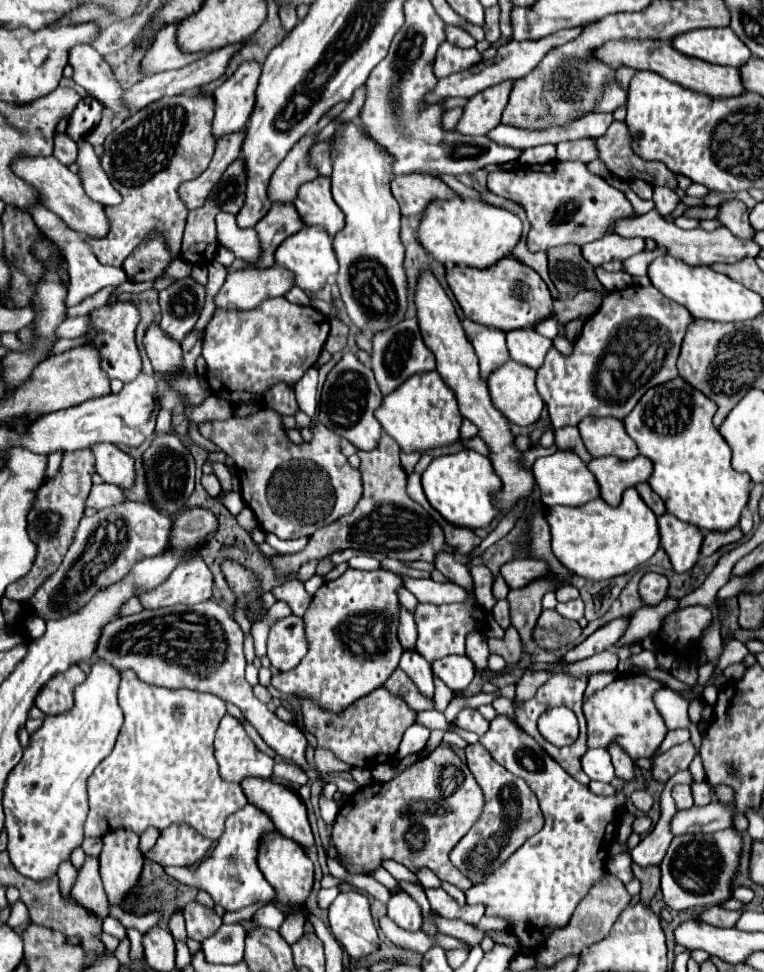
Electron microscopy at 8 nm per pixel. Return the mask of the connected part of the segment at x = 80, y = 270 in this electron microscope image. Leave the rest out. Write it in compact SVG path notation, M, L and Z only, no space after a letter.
M31 204L29 206L29 212L33 212L31 216L33 216L37 228L41 228L49 238L53 238L61 246L61 250L63 250L63 256L67 260L67 270L69 270L67 306L79 304L83 298L95 294L97 290L101 290L105 286L121 286L121 284L125 284L129 280L125 276L125 270L123 268L113 268L113 266L99 264L99 260L95 258L95 254L91 252L91 248L83 242L83 236L79 232L73 232L71 228L67 228L67 224L59 216L55 216L51 210L47 210L45 206L39 206L39 204Z

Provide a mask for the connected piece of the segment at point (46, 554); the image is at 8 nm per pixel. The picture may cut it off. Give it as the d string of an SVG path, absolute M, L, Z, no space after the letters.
M75 450L63 454L63 462L57 476L45 480L45 484L37 494L37 502L29 512L29 536L37 544L37 558L31 572L7 588L7 598L17 602L27 602L29 596L33 596L33 592L37 592L37 588L61 566L61 560L65 558L65 552L71 546L73 534L83 516L85 498L91 490L93 472L95 470L93 470L91 450Z

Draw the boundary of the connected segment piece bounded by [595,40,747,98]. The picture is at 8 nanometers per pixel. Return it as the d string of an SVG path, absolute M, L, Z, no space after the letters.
M619 40L619 42L607 42L603 44L595 56L605 62L611 64L613 68L619 66L633 66L637 70L653 70L657 74L661 74L663 78L677 82L693 92L705 92L707 96L717 96L717 98L727 98L727 96L737 96L741 92L747 92L741 80L741 74L737 68L731 66L717 66L717 64L709 64L705 60L699 58L689 58L681 52L677 52L669 42L663 40Z

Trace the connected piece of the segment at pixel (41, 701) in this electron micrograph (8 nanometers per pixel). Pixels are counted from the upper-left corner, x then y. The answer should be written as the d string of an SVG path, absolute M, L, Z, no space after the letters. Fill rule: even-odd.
M71 666L67 672L61 672L41 688L35 706L49 716L65 714L73 708L73 690L85 680L85 672L79 666Z

